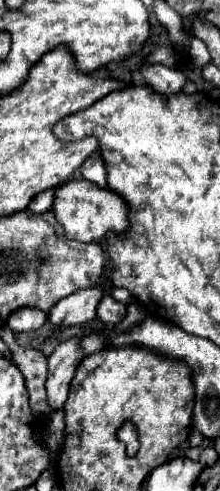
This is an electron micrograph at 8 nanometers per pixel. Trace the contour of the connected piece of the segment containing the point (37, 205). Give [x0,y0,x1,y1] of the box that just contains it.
[29,189,55,213]

